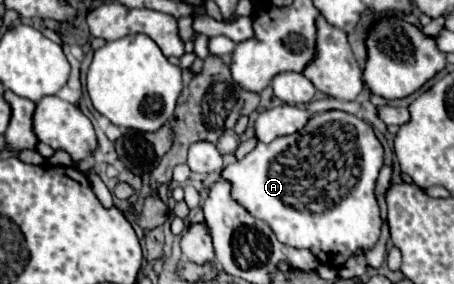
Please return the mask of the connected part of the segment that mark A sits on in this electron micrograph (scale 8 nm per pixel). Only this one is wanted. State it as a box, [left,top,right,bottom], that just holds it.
[220,110,384,268]

